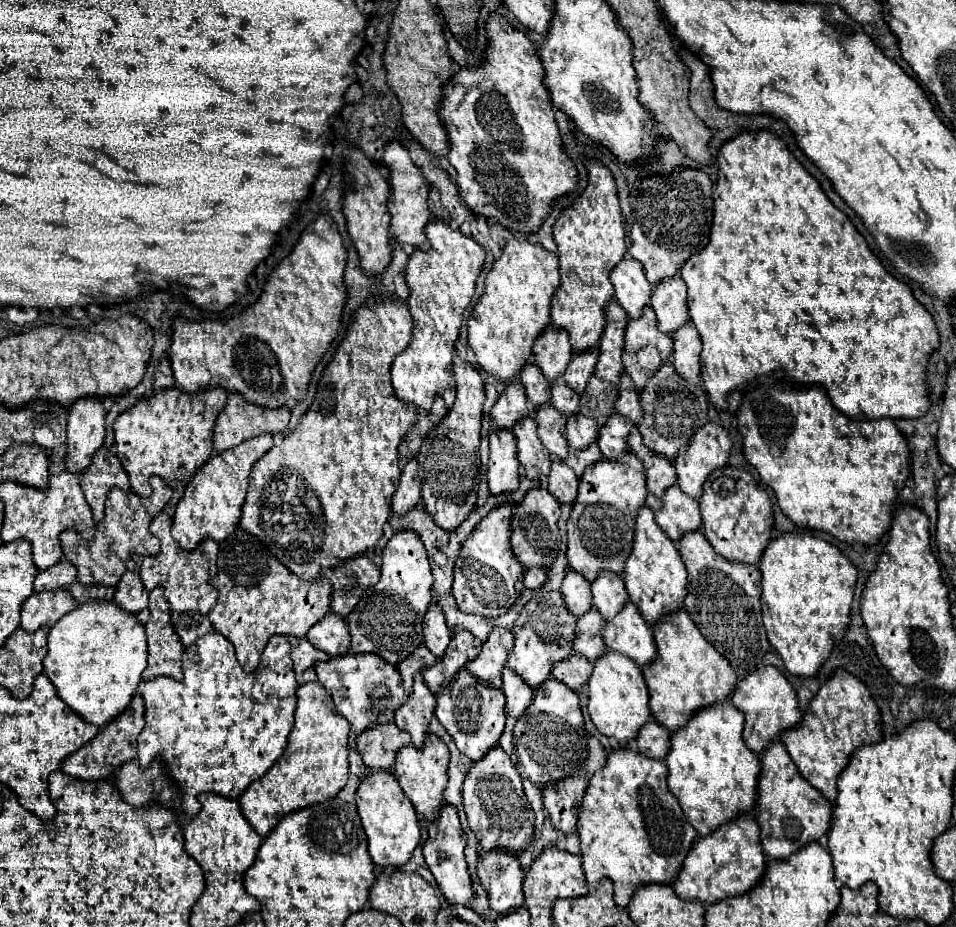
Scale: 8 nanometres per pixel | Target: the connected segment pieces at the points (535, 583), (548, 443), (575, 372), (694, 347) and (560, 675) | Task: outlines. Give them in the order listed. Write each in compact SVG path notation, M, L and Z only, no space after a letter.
M529 568L523 576L523 586L527 590L539 590L547 584L547 580L549 580L549 574L545 568Z
M549 404L549 406L543 406L543 410L535 412L535 420L539 424L537 434L543 442L543 446L549 450L549 454L555 460L563 462L567 458L567 452L569 452L563 416Z
M597 348L585 350L585 352L575 352L571 366L567 368L567 374L563 376L563 380L567 382L567 386L573 392L583 394L591 374L595 372L595 364L597 364Z
M691 322L687 326L683 326L683 330L679 330L679 334L675 334L673 342L675 342L673 366L675 366L677 374L693 384L699 384L699 380L701 380L699 378L699 374L701 374L701 362L699 362L701 338L699 338L695 326Z
M573 654L567 662L559 662L559 666L555 666L555 670L551 674L555 680L559 680L565 686L569 686L571 690L579 692L587 686L591 672L593 672L593 664L587 658L583 658L581 654Z

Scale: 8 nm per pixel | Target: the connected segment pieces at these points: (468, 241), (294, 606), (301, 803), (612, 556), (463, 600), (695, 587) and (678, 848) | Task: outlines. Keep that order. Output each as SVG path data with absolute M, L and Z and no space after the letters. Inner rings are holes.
M441 220L429 222L427 238L431 248L427 252L415 250L405 272L411 292L407 304L413 316L413 338L405 354L399 354L391 368L395 396L425 414L431 412L431 404L437 396L441 396L447 406L455 402L455 378L451 370L455 342L463 324L463 312L471 304L477 276L485 264L485 250L473 238L445 226Z
M243 528L219 544L217 568L219 574L211 580L211 586L219 592L219 598L209 612L209 620L235 646L237 660L245 672L253 672L259 666L261 652L273 634L305 638L309 628L329 612L331 582L303 582L295 578Z
M309 682L297 688L297 710L295 726L289 734L289 744L283 756L273 764L273 768L253 782L241 796L241 812L251 822L255 832L261 838L267 838L269 832L295 810L331 800L347 784L349 774L349 722L335 710L331 696L319 682Z
M631 451L621 460L601 460L591 464L579 482L579 496L567 520L567 558L571 568L589 582L595 582L603 572L623 574L625 560L633 550L637 512L645 504L645 498L647 486L643 464Z
M501 504L489 512L483 522L475 528L471 538L463 544L459 558L455 560L455 582L453 596L461 612L479 614L485 618L497 618L511 610L517 600L515 584L523 576L523 564L513 556L511 544L511 506ZM477 570L493 570L493 572L477 572Z
M701 530L689 532L679 540L679 552L689 572L689 588L685 610L721 656L729 660L733 670L743 678L757 670L763 656L771 650L761 620L761 572L757 566L729 562L719 556Z
M619 748L609 754L605 770L597 772L587 786L579 812L579 840L585 878L589 888L597 890L603 878L615 884L615 904L627 908L637 888L647 884L673 884L683 868L685 856L697 840L695 828L685 820L677 798L667 788L667 766L661 760L651 760L631 748Z

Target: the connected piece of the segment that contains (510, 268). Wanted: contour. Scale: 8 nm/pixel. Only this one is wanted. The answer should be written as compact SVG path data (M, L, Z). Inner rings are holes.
M507 242L503 256L487 274L485 294L475 304L475 316L467 322L469 346L481 370L509 384L527 366L537 336L551 322L551 300L559 288L559 278L557 256L529 242Z

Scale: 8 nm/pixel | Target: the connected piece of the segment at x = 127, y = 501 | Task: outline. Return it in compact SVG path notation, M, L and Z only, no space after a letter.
M151 478L151 486L153 486L153 494L149 498L139 498L133 492L123 494L123 490L111 490L105 502L105 518L97 524L93 542L79 540L79 536L73 530L61 534L59 542L63 556L77 568L79 572L77 582L81 586L89 586L89 584L117 586L117 582L127 570L133 572L139 570L137 558L155 556L159 552L159 540L149 532L149 524L169 502L173 492L161 478Z

